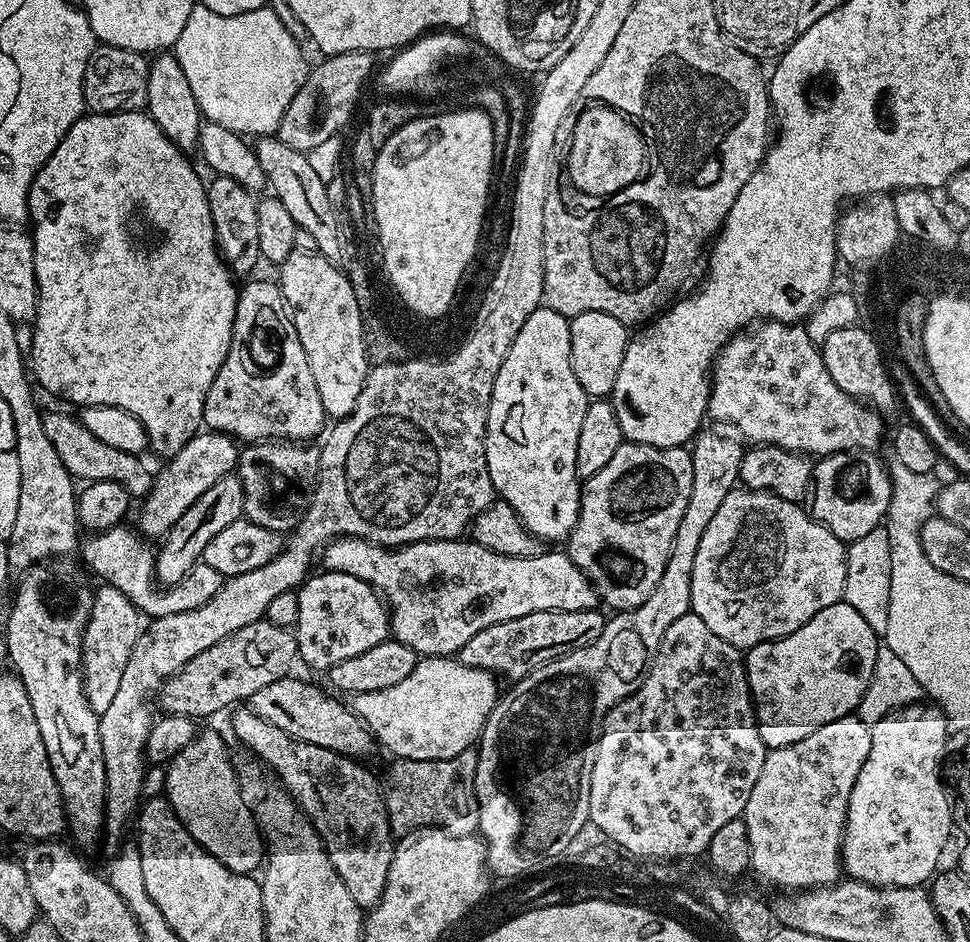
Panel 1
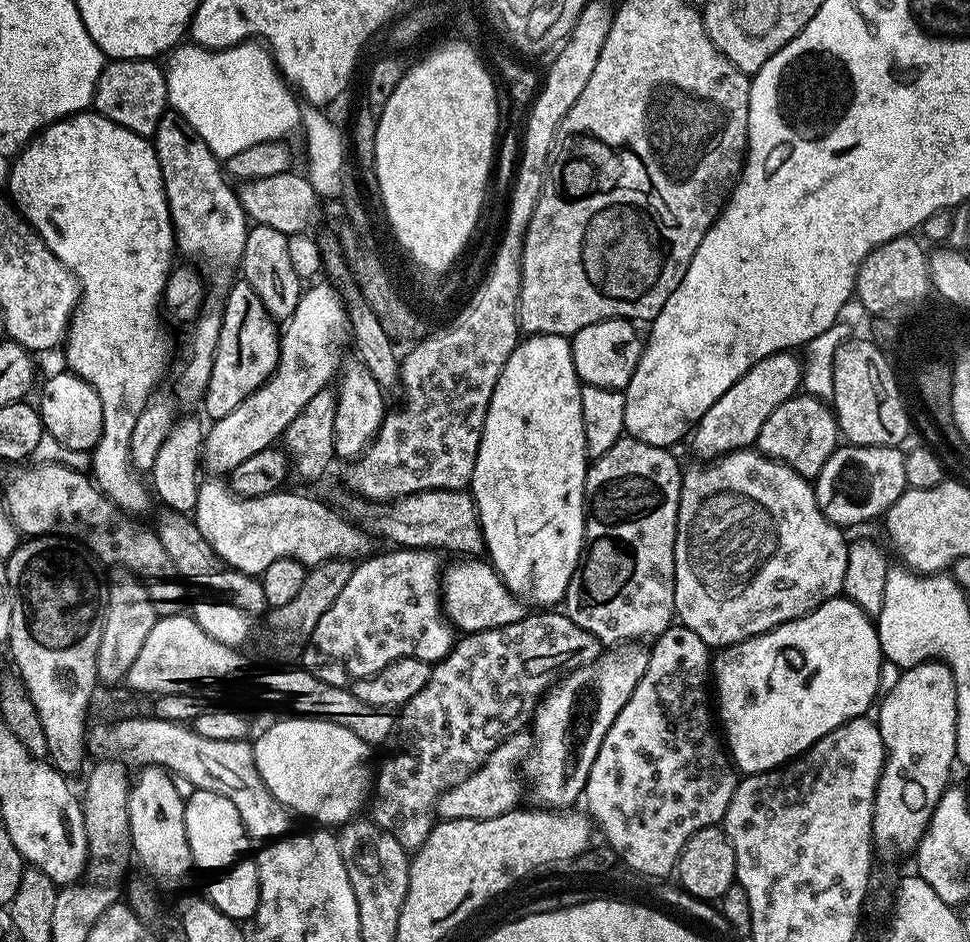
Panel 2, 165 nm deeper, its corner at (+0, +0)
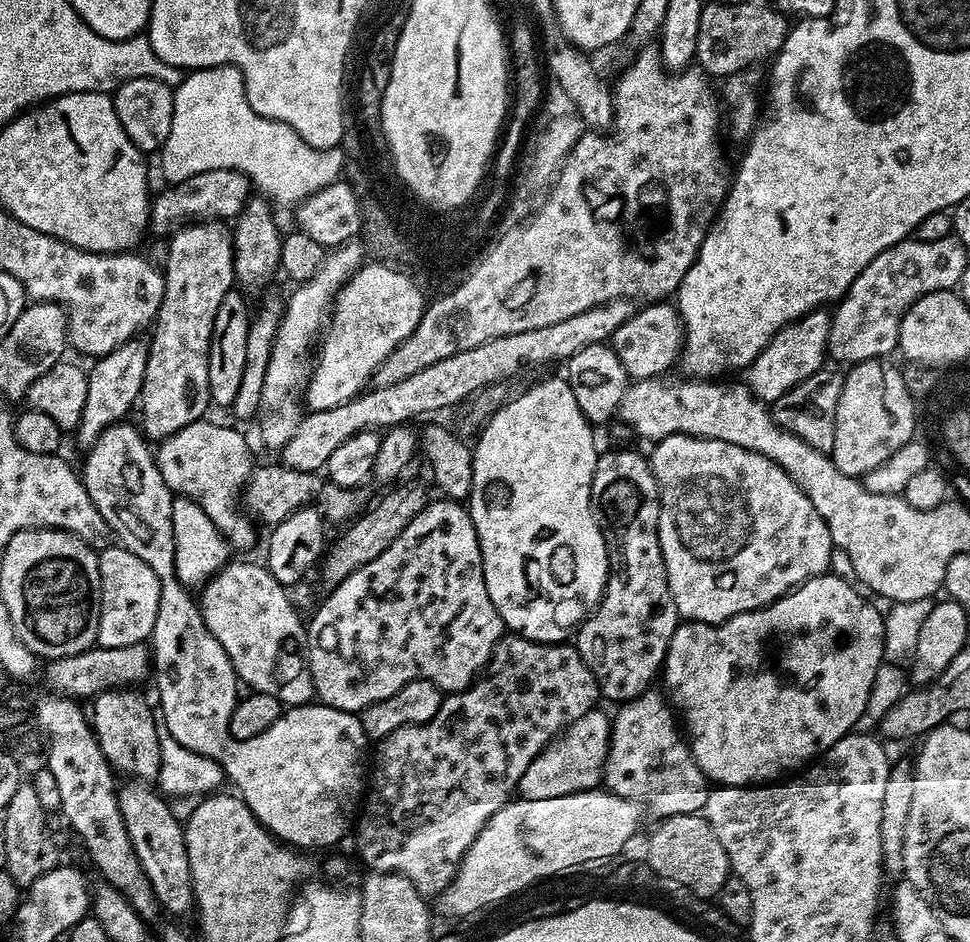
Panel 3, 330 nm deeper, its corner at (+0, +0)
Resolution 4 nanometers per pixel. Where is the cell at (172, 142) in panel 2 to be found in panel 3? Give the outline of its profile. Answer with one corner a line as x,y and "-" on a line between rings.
218,220
189,222
171,233
168,242
168,257
162,263
162,306
150,328
152,336
148,340
146,374
138,401
139,427
143,435
152,442
162,441
170,434
182,430
182,426
190,426
195,420
205,419
207,412
204,411
210,408
208,351
214,334
214,318
218,318
218,306
222,306
222,298
233,291
236,279
232,228
227,223

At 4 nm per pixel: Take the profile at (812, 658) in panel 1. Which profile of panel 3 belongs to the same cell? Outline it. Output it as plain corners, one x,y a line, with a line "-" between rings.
833,574
815,576
806,583
799,584
797,588
792,589
782,598
778,598
773,604
767,604
765,608
758,610
750,610
746,614
738,614
721,624
677,623
674,634
670,638
668,652
664,655
662,680
664,676
665,682
668,683
667,691
670,693
671,703
679,711
680,708
684,711
682,724
686,729
687,739
690,741
694,762
698,762
702,774
707,776
713,785
743,788
779,781
785,774
803,769
813,758
819,757
830,746
834,746
834,742
849,735
855,729
852,727
859,720
865,719
866,698
870,698
870,686
874,686
874,674
884,659
885,617
881,610
879,612
870,601
863,600
851,587
853,585
849,581

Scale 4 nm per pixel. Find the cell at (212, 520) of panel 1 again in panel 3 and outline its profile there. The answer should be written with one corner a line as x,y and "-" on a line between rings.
611,300
584,310
582,314
574,314
574,318
554,322
554,326
522,330
522,334
506,334
482,346
462,350
450,358
442,358
442,362
434,362
434,366
426,366
426,370
418,370
418,374
410,374
410,378
402,378
402,382
394,382
394,386
371,387
352,400
347,400
342,406
308,412
301,415
294,434
290,434
283,448
279,449
279,459
285,468
319,473
327,469
330,454
334,454
334,450
338,450
338,446
342,446
346,438
354,438
354,434
359,432
404,426
414,416
452,408
464,399
467,401
496,385
494,383
498,380
518,375
523,368
540,368
543,364
554,363
555,360
566,362
574,354
578,354
578,350
586,350
586,346
611,341
618,326
629,320
633,311
633,301

